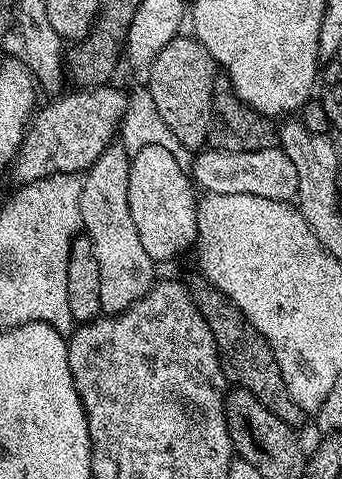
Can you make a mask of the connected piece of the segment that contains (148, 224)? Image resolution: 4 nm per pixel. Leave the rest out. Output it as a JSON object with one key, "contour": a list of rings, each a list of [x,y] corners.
{"contour":[[[150,144],[131,156],[128,192],[134,229],[138,229],[142,246],[157,264],[163,265],[167,259],[174,258],[191,243],[193,246],[197,242],[198,191],[189,172],[178,165],[170,150],[164,149],[162,145]]]}

